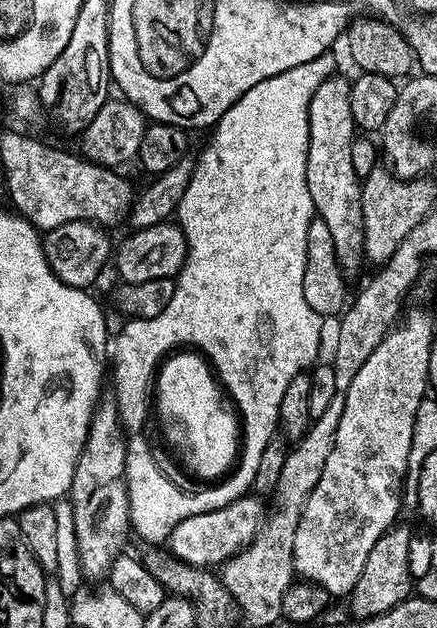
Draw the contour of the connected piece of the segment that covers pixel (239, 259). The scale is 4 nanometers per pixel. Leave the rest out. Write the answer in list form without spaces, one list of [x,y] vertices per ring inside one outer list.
[[[328,53],[313,61],[305,61],[305,65],[297,65],[285,73],[262,79],[220,117],[210,132],[212,135],[207,148],[195,159],[189,189],[185,189],[185,197],[181,197],[179,202],[177,222],[187,242],[187,256],[175,279],[173,297],[169,305],[165,305],[165,309],[157,313],[157,317],[124,322],[127,324],[120,329],[119,336],[116,339],[114,336],[113,394],[119,402],[119,415],[123,418],[123,429],[127,433],[127,492],[131,506],[131,524],[134,534],[148,539],[148,544],[162,544],[181,521],[206,511],[221,509],[235,499],[244,498],[252,490],[251,482],[257,473],[257,465],[261,462],[261,453],[265,453],[265,445],[269,445],[269,441],[276,434],[281,397],[285,397],[289,381],[304,374],[320,358],[319,342],[323,339],[325,319],[324,316],[313,313],[313,309],[309,309],[303,288],[309,225],[312,219],[316,218],[313,197],[309,197],[305,169],[309,153],[309,105],[313,101],[313,93],[317,93],[317,85],[321,85],[321,81],[325,81],[330,75],[336,74],[337,67],[333,56],[334,54]]]

